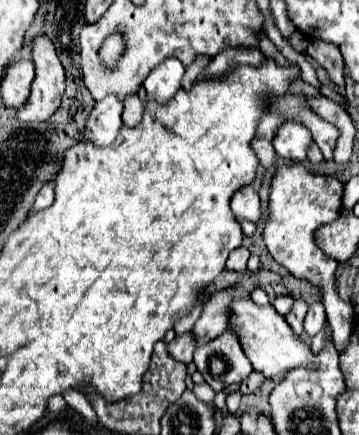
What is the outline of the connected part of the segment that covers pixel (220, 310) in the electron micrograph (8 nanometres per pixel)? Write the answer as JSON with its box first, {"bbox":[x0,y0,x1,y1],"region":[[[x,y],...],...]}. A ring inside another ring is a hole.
{"bbox":[193,273,255,345],"region":[[[247,273],[243,277],[243,287],[223,289],[223,291],[213,293],[211,301],[203,307],[203,313],[193,327],[193,337],[195,337],[197,345],[205,345],[205,343],[217,339],[225,331],[229,303],[233,301],[233,297],[249,297],[253,291],[253,281],[255,281],[253,273]]]}

